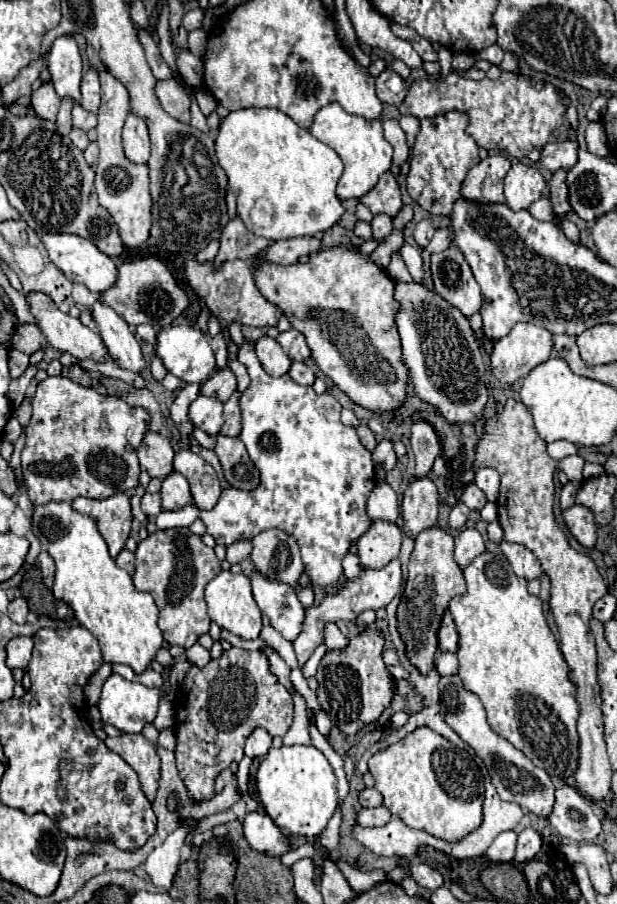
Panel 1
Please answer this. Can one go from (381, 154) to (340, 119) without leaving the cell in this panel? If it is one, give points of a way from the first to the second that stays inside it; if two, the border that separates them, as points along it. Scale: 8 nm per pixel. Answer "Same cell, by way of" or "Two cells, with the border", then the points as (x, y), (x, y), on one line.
Same cell, by way of (376, 157), (344, 132)

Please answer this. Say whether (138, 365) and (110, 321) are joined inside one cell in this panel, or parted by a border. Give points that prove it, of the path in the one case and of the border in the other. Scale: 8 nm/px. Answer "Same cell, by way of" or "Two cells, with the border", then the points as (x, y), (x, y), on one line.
Same cell, by way of (125, 337)

